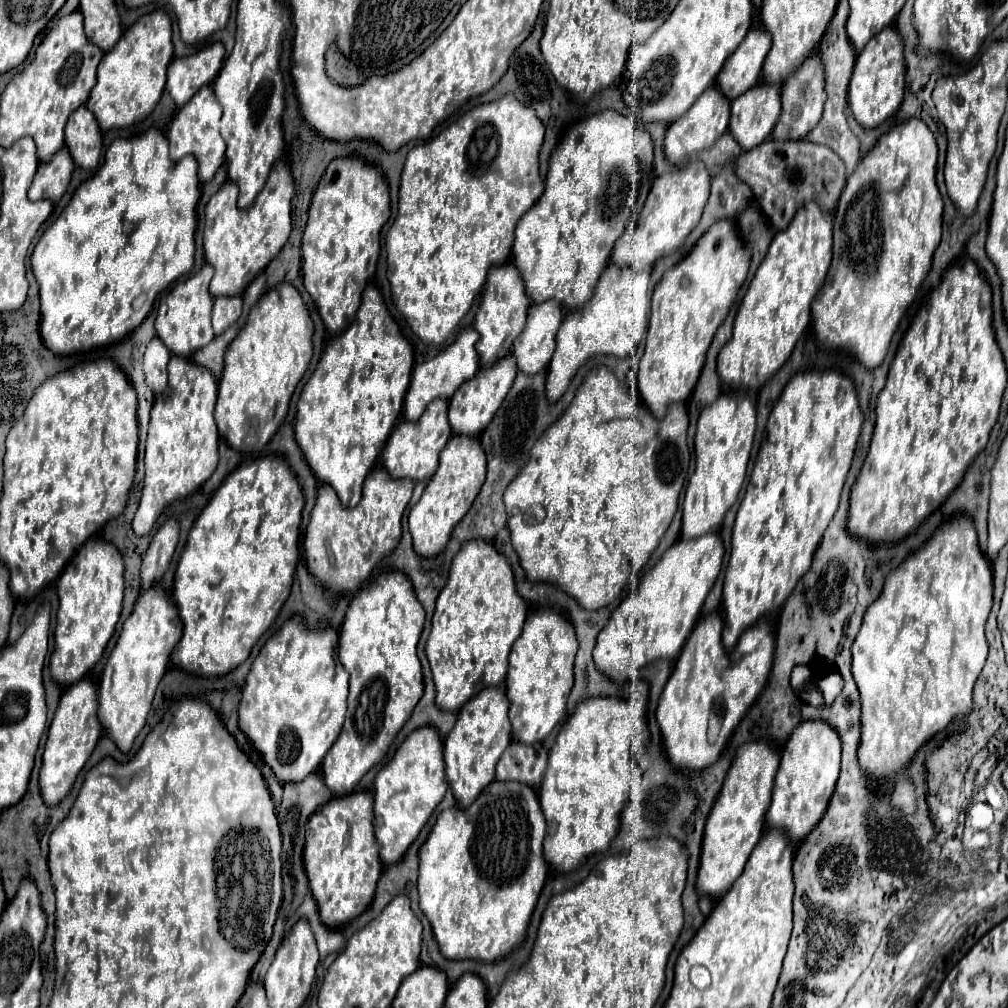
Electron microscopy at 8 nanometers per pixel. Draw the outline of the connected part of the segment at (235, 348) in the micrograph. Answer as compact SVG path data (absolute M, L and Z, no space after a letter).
M290 283L266 291L250 309L248 321L226 351L218 385L216 425L232 449L240 453L262 451L282 425L290 397L312 359L312 335L310 313Z

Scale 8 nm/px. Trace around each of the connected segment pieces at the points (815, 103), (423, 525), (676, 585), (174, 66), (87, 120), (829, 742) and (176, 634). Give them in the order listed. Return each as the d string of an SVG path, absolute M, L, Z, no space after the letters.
M812 53L798 71L794 71L792 75L786 77L786 81L782 83L782 113L780 119L772 131L774 139L780 141L798 141L804 139L808 135L810 129L814 129L818 125L818 121L822 119L822 109L826 103L826 75L824 75L824 65L818 53Z
M454 435L440 455L440 465L434 477L428 481L420 501L412 507L408 517L410 535L414 541L414 551L422 557L438 555L454 529L454 525L468 513L472 501L476 499L486 475L486 453L478 437Z
M716 531L702 539L678 539L658 563L644 575L640 587L628 595L598 633L594 663L615 682L636 679L640 667L654 659L676 659L682 643L698 621L702 603L712 589L724 557L724 545Z
M216 41L194 55L180 57L170 63L166 91L172 95L178 107L186 105L198 93L200 87L210 85L216 79L224 55L226 55L224 45Z
M82 105L78 107L66 125L66 147L72 159L82 169L94 169L102 155L102 133L94 115Z
M826 721L798 725L783 748L774 787L772 803L766 813L770 827L784 829L792 841L802 841L826 811L834 793L840 771L840 735Z
M154 583L148 589L142 589L134 603L132 615L122 625L116 647L108 657L98 695L98 715L102 715L102 727L124 753L132 749L136 735L146 725L156 687L170 665L170 655L182 639L182 631L184 627L178 609L164 587L160 583Z

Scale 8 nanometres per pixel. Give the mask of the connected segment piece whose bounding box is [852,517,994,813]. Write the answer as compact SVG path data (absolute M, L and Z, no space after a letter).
M954 517L942 523L922 549L908 555L884 581L880 597L868 607L860 633L852 645L852 675L862 699L860 767L874 783L892 785L892 805L914 813L914 789L904 769L926 739L942 731L956 715L972 707L972 687L984 669L988 647L984 625L992 609L992 567L978 547L970 517Z

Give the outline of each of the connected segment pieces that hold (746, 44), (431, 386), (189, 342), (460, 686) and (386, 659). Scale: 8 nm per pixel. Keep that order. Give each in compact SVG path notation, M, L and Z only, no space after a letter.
M764 29L748 31L746 39L738 45L734 55L726 59L718 73L718 87L728 99L736 99L760 81L762 63L770 51L770 35Z
M466 327L458 339L448 345L444 351L440 351L434 359L418 365L412 373L412 381L406 393L406 401L404 401L404 417L410 421L418 421L420 415L424 413L426 405L436 399L436 397L444 397L450 399L454 395L454 391L468 379L472 379L480 367L480 359L478 359L478 351L476 351L476 341L478 341L478 333L474 327Z
M206 263L196 275L190 275L186 281L180 281L174 285L174 289L160 299L158 317L156 317L156 331L158 337L164 341L164 345L178 357L190 357L204 345L208 345L214 339L212 331L212 297L208 291L210 279L214 275L214 267Z
M486 539L466 541L456 553L450 577L438 595L426 655L436 685L436 703L444 711L458 711L470 697L506 679L508 653L528 615L528 603L518 595L512 567Z
M378 571L372 575L370 583L362 587L348 605L344 623L340 627L340 647L338 659L350 673L350 695L348 711L340 737L330 747L322 763L322 775L326 775L326 785L334 795L352 793L366 771L376 765L388 751L392 739L402 729L412 709L422 697L422 667L418 659L418 641L424 629L424 609L416 599L410 579L396 571Z

